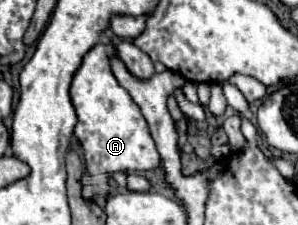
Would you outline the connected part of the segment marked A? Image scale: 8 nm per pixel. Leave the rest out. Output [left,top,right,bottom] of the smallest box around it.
[71,43,161,199]

